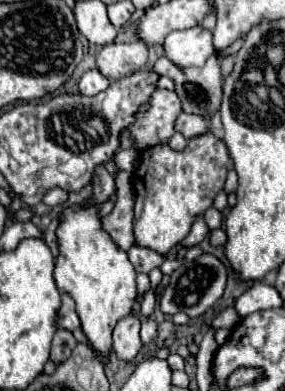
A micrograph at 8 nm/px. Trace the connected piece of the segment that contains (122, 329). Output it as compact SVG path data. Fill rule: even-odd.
M128 314L114 328L114 354L122 360L134 360L140 348L140 318L136 314Z

